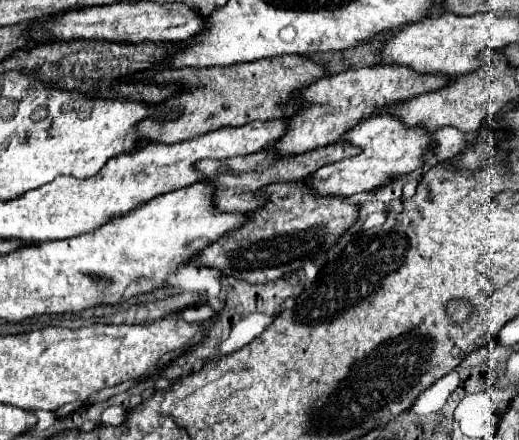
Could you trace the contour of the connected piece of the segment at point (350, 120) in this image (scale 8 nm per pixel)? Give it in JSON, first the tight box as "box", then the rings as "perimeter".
{"box":[273,65,449,155],"perimeter":[[[373,65],[323,77],[303,91],[303,99],[307,101],[305,109],[287,119],[289,131],[281,141],[275,143],[273,149],[279,155],[297,155],[315,147],[337,143],[343,133],[353,129],[359,121],[383,111],[389,105],[409,101],[421,93],[443,89],[447,83],[449,77],[443,77],[441,73],[415,73],[413,69],[407,69],[407,65]]]}

